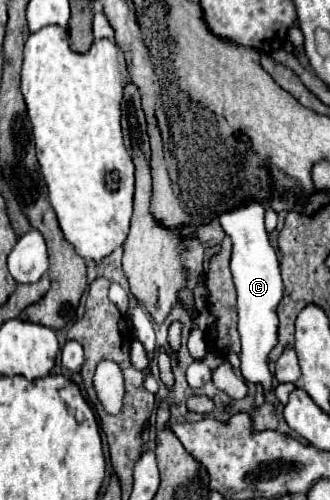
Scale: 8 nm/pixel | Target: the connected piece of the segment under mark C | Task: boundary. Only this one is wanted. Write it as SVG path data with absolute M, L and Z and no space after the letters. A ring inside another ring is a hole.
M247 201L239 209L229 209L219 217L221 227L233 241L231 273L237 287L239 309L239 335L241 335L241 375L249 383L261 383L263 389L271 389L273 375L267 369L267 353L277 345L277 305L283 297L283 281L277 261L277 251L269 241L265 229L265 207L259 201Z

